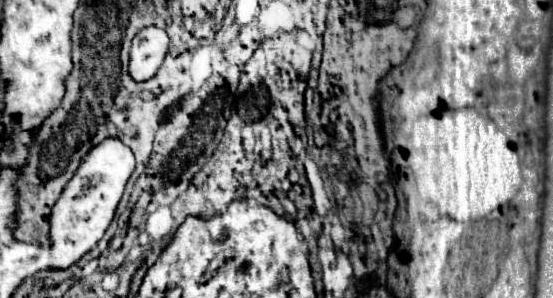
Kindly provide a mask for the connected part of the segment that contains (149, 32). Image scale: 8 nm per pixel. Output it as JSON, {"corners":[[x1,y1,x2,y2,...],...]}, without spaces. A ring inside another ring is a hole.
{"corners":[[157,26,145,27,132,40,129,73,135,82,145,82,157,74,169,48,169,36]]}

